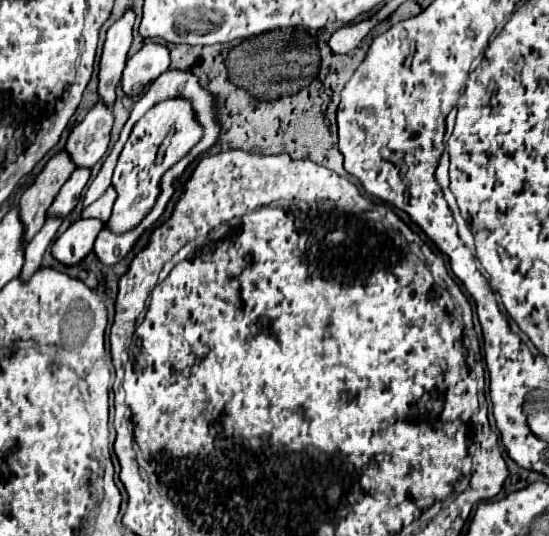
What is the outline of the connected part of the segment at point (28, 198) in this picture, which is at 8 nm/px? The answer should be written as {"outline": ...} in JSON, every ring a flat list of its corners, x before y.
{"outline":[[60,152,48,160,44,170,38,174,36,182,22,194,20,220,26,228,24,246,34,238,34,232,38,232,46,222,46,210,50,208,56,194,60,192,60,188,72,172,74,166,70,164,70,158,66,156,66,152]]}

